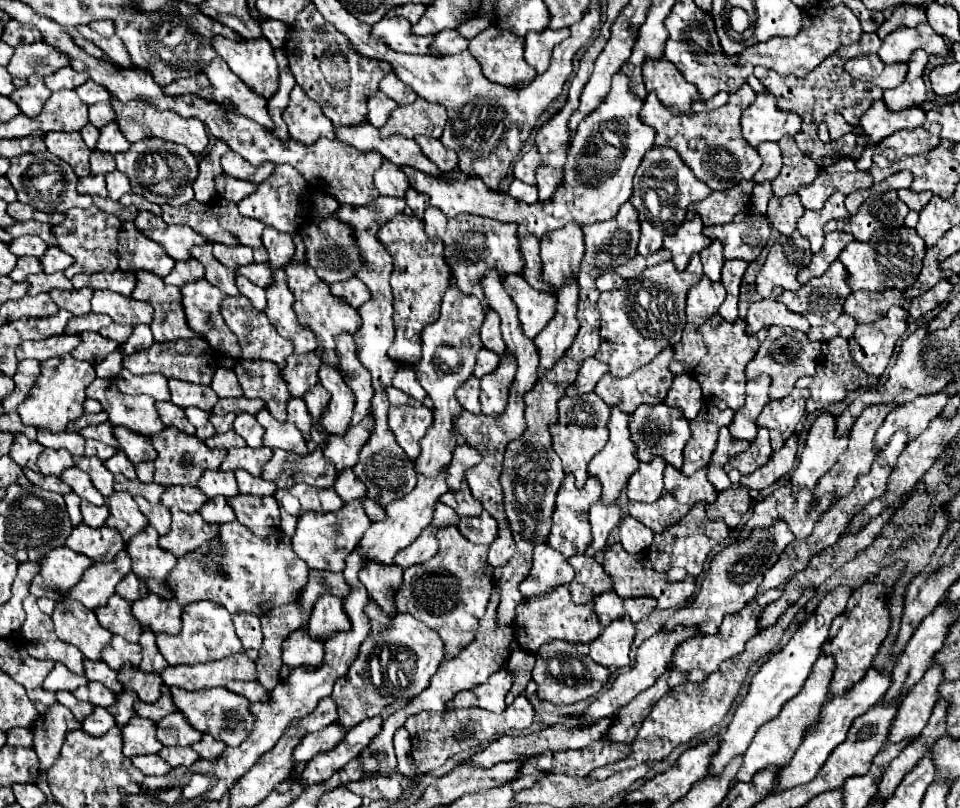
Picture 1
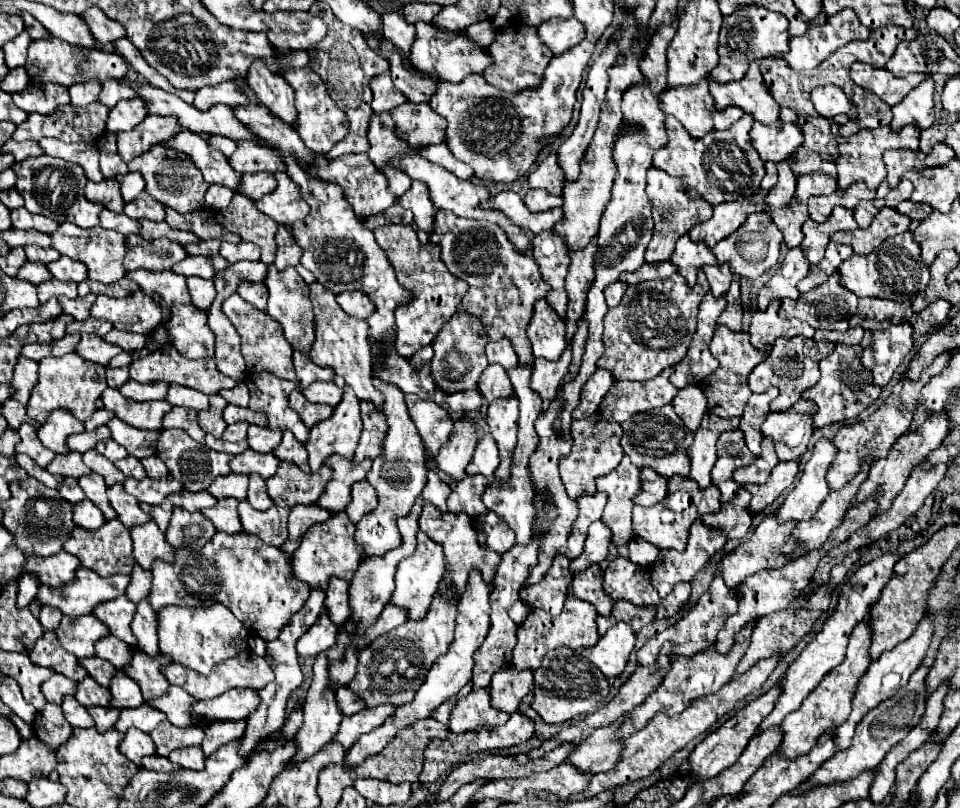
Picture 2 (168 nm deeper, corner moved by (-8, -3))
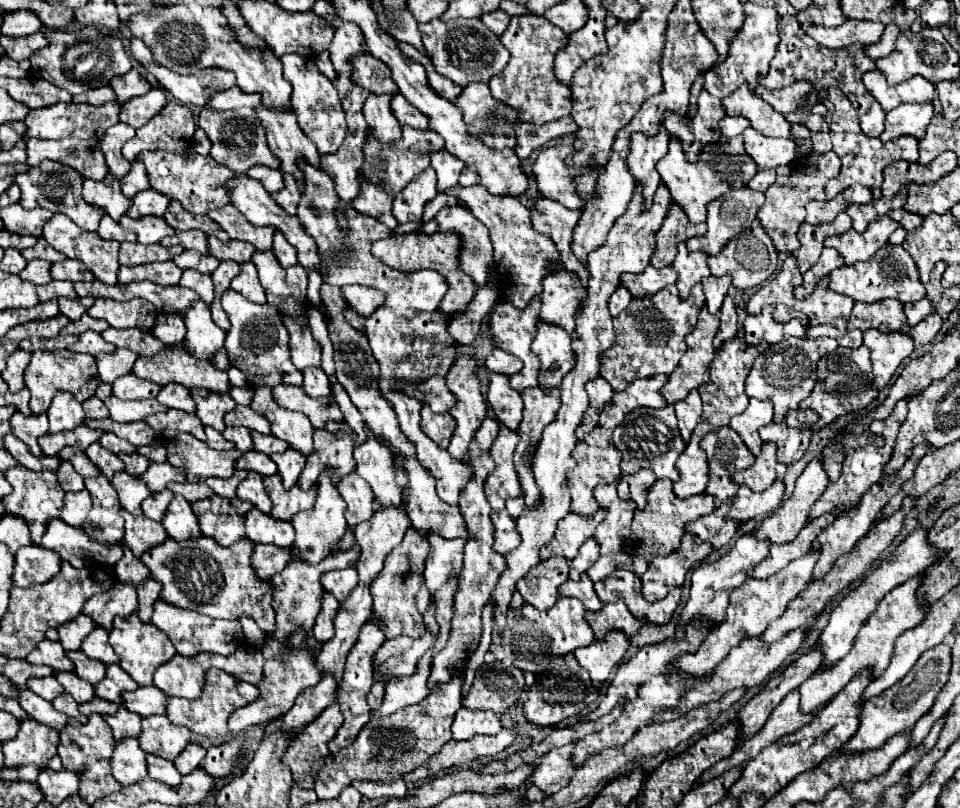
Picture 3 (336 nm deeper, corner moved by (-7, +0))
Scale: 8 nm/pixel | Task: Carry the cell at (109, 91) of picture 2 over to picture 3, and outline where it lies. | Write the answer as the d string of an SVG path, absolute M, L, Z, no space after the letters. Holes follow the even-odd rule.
M132 68L132 72L124 74L124 76L116 76L110 80L110 86L112 90L116 92L118 96L118 102L126 102L130 98L136 98L136 96L144 96L146 92L152 90L152 84L146 80L146 76Z

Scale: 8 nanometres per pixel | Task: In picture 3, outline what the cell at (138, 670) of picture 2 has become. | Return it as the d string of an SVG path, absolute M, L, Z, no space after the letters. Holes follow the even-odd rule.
M132 612L126 618L122 616L114 618L112 630L110 630L110 644L114 652L120 656L120 668L126 670L138 686L152 686L154 670L166 664L176 654L168 636L164 636L164 632L156 628L152 622L142 622L136 612Z

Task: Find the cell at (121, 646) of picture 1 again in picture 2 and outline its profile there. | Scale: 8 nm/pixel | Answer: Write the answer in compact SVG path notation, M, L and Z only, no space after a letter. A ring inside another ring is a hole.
M107 635L105 639L99 639L99 641L97 641L97 647L95 647L97 657L109 661L109 663L115 665L117 669L123 669L125 663L129 663L129 659L133 659L133 655L135 655L137 651L139 651L137 647L131 647L131 645L127 645L125 641L113 637L113 635Z

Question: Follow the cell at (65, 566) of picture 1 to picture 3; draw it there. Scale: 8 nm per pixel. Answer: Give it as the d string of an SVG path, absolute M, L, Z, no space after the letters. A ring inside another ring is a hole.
M26 546L16 552L16 564L14 564L14 582L16 586L30 588L34 584L44 584L56 572L60 572L60 556L56 552L44 552L40 546Z

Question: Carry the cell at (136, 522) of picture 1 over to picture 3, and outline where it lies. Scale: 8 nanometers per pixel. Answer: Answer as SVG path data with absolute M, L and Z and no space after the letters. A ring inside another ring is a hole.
M116 472L112 478L112 486L116 488L116 492L120 496L122 508L126 508L132 516L142 516L140 504L142 504L142 500L146 500L150 496L148 486L140 478L130 476L126 472Z

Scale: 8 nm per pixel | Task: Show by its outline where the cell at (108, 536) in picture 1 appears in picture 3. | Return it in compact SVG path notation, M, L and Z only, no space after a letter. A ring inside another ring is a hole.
M60 518L48 520L48 528L44 532L40 548L58 552L60 558L70 562L74 568L84 568L90 564L114 566L122 554L122 544L110 548L104 544L92 544L92 540L88 540L88 536L80 532L80 528L72 528L70 524L64 524Z

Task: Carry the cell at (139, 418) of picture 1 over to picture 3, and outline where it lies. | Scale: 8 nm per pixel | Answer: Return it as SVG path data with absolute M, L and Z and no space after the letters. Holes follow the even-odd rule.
M108 396L104 404L110 410L110 418L118 422L136 422L136 420L144 420L150 414L166 412L166 408L158 400L124 402L124 400L118 400L116 396Z

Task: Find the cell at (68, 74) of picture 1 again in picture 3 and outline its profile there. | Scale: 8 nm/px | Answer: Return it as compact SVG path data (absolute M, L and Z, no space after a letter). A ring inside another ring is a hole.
M106 84L106 86L100 86L100 88L94 88L94 90L88 90L84 94L78 94L74 96L74 102L84 102L84 104L94 104L94 106L100 106L100 104L106 104L106 102L114 102L116 96L114 96L114 90Z

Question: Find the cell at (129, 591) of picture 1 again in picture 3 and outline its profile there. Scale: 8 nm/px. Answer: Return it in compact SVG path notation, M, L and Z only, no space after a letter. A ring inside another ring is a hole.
M124 544L124 556L114 564L114 574L118 580L132 580L132 584L140 584L150 576L150 570L140 558L132 556L128 546Z

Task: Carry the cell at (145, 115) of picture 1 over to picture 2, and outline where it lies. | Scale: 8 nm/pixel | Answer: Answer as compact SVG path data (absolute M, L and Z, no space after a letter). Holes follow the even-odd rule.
M181 129L163 145L167 145L167 147L171 145L173 149L185 151L187 155L191 155L193 163L197 163L197 167L201 169L207 183L219 183L233 191L237 189L239 175L231 169L227 157L221 151L213 151L209 147L207 139L203 139L201 135Z

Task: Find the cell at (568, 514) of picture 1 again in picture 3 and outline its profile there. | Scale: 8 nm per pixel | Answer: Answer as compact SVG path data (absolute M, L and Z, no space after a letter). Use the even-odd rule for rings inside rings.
M600 508L596 512L596 516L592 516L592 518L576 516L574 512L570 512L564 520L560 520L552 542L540 550L540 558L542 560L552 558L552 556L562 556L566 560L576 558L580 544L584 544L588 538L592 538L596 526L604 520L604 516L606 516L604 508Z

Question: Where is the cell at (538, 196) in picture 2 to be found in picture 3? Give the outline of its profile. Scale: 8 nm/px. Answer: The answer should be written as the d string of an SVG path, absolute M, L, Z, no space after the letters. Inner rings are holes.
M538 198L532 206L532 224L540 234L546 234L556 244L562 264L568 272L576 274L580 278L582 288L588 286L590 272L588 268L574 256L570 244L572 244L572 232L580 220L580 212L572 212L564 208L560 202Z

